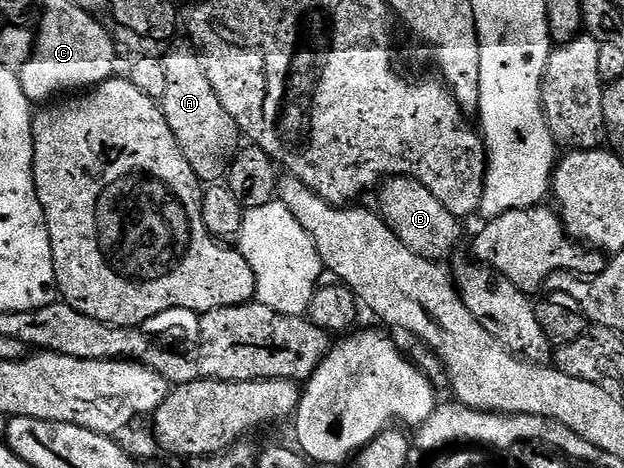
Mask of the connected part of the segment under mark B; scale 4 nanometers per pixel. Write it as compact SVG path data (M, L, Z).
M391 176L382 183L379 194L378 213L381 215L383 223L417 256L421 256L430 262L442 263L443 258L447 258L459 246L459 241L463 238L464 223L425 184L421 184L415 178L405 178L402 176Z

